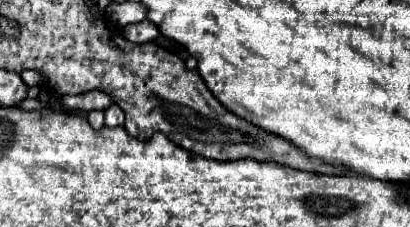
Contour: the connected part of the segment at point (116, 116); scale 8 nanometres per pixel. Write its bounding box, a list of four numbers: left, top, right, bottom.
[105,103,123,127]

